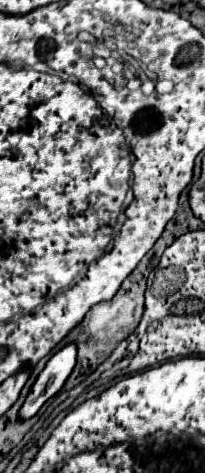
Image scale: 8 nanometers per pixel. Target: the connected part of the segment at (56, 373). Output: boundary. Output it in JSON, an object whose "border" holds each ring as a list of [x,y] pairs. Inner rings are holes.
{"border":[[[66,346],[62,350],[58,350],[46,364],[46,368],[40,372],[40,376],[36,378],[34,386],[30,388],[30,394],[26,396],[24,406],[18,412],[20,420],[30,420],[32,416],[38,414],[38,410],[52,398],[56,396],[64,382],[68,380],[72,368],[76,364],[76,346]]]}

